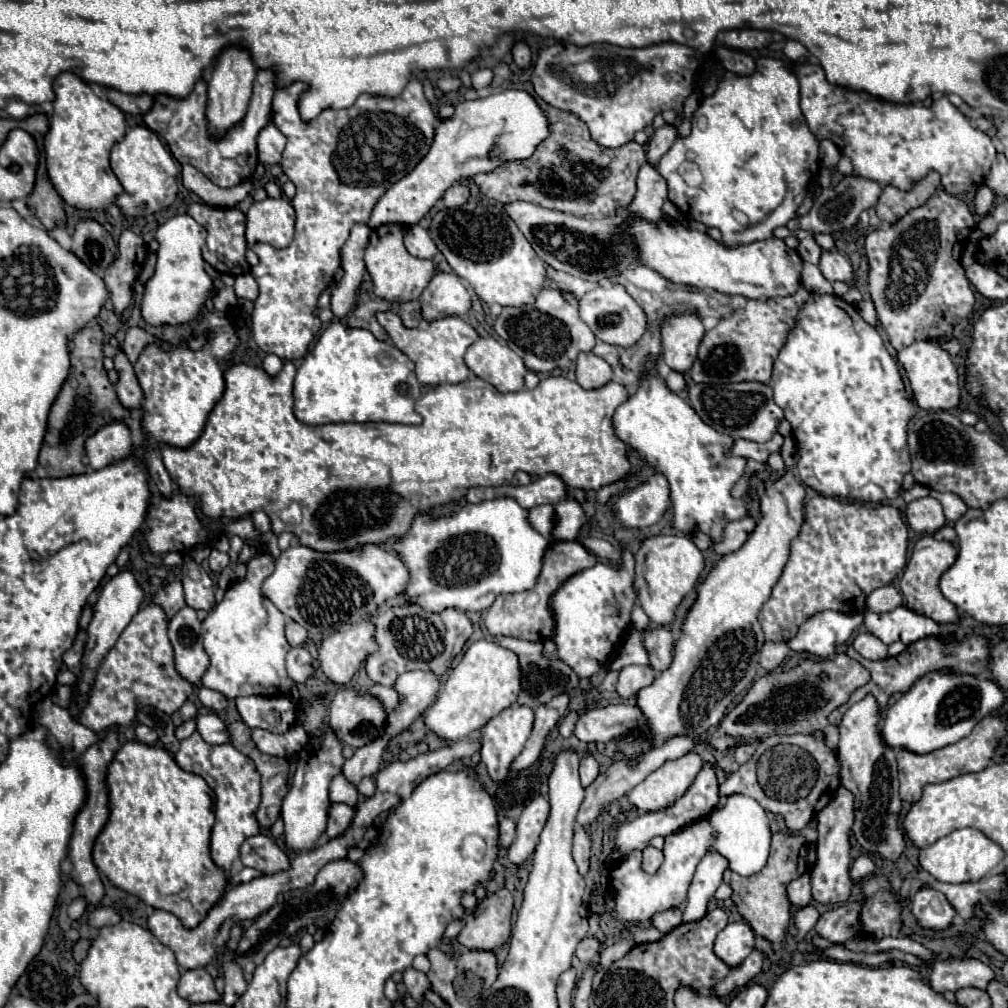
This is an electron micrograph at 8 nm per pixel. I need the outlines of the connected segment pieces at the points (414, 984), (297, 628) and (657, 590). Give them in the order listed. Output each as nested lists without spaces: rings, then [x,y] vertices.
[[[410,967],[410,969],[404,971],[404,985],[406,985],[408,993],[410,993],[416,1001],[424,1001],[422,995],[424,995],[424,991],[430,987],[430,981],[426,979],[424,973],[420,973],[420,971],[416,971],[416,969]]]
[[[288,621],[288,625],[286,625],[286,639],[288,639],[288,643],[292,647],[304,645],[306,637],[308,637],[308,631],[302,625],[298,625],[296,621]]]
[[[684,535],[650,537],[642,543],[640,553],[646,555],[646,561],[636,575],[638,603],[654,625],[670,625],[676,617],[676,609],[682,603],[682,599],[696,587],[700,573],[704,571],[704,557],[700,549],[692,543],[692,539]]]

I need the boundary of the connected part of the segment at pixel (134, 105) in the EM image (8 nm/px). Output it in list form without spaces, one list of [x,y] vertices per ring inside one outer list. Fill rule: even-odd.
[[[106,89],[104,97],[114,103],[120,111],[130,113],[130,115],[146,115],[152,109],[154,99],[150,95],[126,95],[114,89]]]

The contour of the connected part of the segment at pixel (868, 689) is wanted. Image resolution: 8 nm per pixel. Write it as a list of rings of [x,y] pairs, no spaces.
[[[926,637],[926,639],[920,639],[912,645],[908,645],[908,649],[904,653],[900,653],[898,657],[888,657],[888,659],[882,659],[882,661],[870,661],[870,659],[864,659],[862,655],[858,655],[852,647],[848,649],[848,655],[852,659],[856,659],[860,665],[864,665],[872,679],[870,683],[866,683],[864,687],[860,687],[858,691],[854,691],[854,695],[850,697],[850,701],[838,709],[834,709],[828,717],[830,725],[840,725],[842,721],[842,715],[858,701],[862,701],[866,695],[874,695],[876,703],[878,703],[878,709],[884,711],[886,705],[888,705],[888,697],[892,693],[906,693],[920,677],[932,673],[932,671],[940,671],[940,669],[950,669],[952,673],[956,675],[974,675],[978,679],[984,679],[982,675],[982,659],[986,659],[988,655],[988,641],[982,639],[982,637],[966,637],[962,643],[950,643],[950,645],[944,645],[938,637]]]

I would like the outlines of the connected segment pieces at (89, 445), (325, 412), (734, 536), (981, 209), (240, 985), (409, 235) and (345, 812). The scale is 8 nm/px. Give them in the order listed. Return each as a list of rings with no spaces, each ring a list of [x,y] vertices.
[[[112,423],[102,427],[102,431],[98,431],[98,435],[90,437],[86,441],[86,457],[88,457],[88,465],[92,469],[102,469],[108,467],[110,463],[116,463],[120,459],[124,459],[126,455],[132,453],[132,439],[130,439],[130,431],[124,423]]]
[[[330,323],[326,331],[316,341],[310,357],[306,355],[298,375],[294,379],[294,403],[296,419],[306,425],[324,423],[346,423],[346,421],[376,421],[376,423],[404,423],[418,425],[422,417],[416,413],[414,405],[420,397],[420,383],[414,373],[414,363],[402,355],[394,345],[378,341],[368,329],[346,327],[344,323]]]
[[[744,517],[740,521],[728,523],[726,531],[724,531],[724,541],[712,545],[712,551],[720,553],[720,555],[728,555],[728,553],[740,549],[746,543],[748,535],[754,531],[754,527],[756,527],[756,521],[752,517]]]
[[[982,185],[978,189],[978,193],[976,193],[976,199],[974,199],[976,213],[978,215],[986,215],[990,211],[990,207],[992,207],[992,201],[994,201],[994,193],[986,185]]]
[[[228,953],[224,957],[224,981],[226,981],[226,989],[224,989],[224,997],[222,997],[222,1003],[232,1007],[236,1003],[236,999],[246,991],[246,981],[244,981],[244,975],[242,975],[242,969],[234,963],[232,959],[232,953]]]
[[[420,225],[408,227],[404,243],[406,243],[408,253],[414,255],[414,257],[420,257],[420,259],[434,259],[436,251],[438,251],[436,245],[434,245],[434,241],[430,239],[428,231],[422,229]]]
[[[344,803],[332,805],[330,807],[330,813],[328,813],[328,829],[326,829],[326,835],[330,839],[342,835],[348,829],[352,817],[354,817],[354,809],[352,807],[348,807]]]

